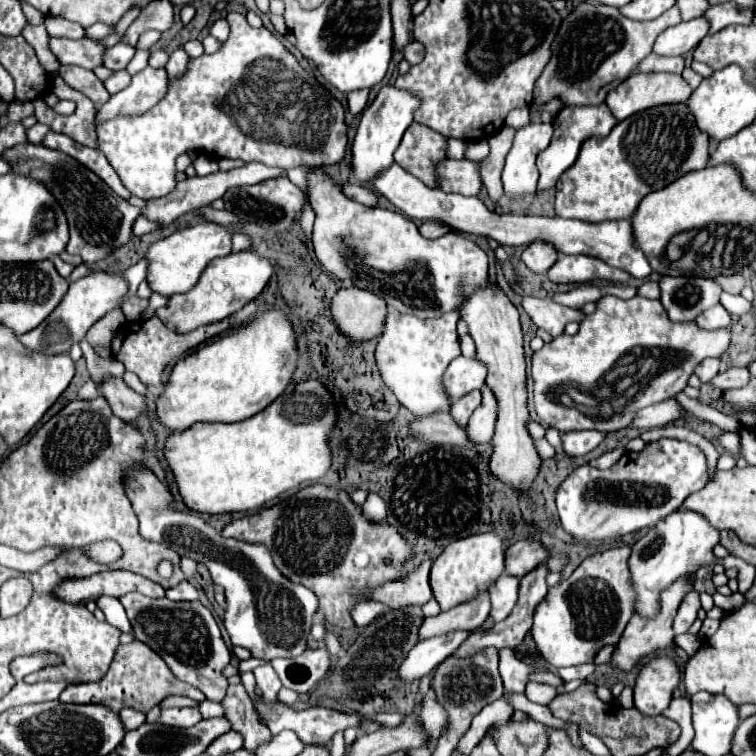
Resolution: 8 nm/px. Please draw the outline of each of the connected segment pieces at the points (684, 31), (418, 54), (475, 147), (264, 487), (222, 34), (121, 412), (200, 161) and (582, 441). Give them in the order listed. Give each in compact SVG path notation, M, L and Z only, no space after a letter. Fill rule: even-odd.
M695 18L689 22L675 24L659 34L653 52L661 56L683 56L691 48L695 48L701 38L707 36L707 18Z
M413 41L409 48L405 48L405 59L411 66L419 64L424 58L424 46L418 42Z
M475 140L475 142L467 142L465 148L465 158L471 162L481 162L483 158L487 158L489 154L489 144L487 140Z
M317 380L295 384L291 392L281 394L259 414L233 422L233 424L195 424L185 432L175 432L167 438L163 454L165 462L173 472L175 484L183 504L193 512L203 514L225 514L225 512L247 512L265 506L279 494L297 488L301 484L319 480L331 466L329 452L329 430L335 426L335 400Z
M223 20L211 24L211 36L215 36L215 38L221 40L221 42L225 42L227 36L229 36L229 24L223 22Z
M103 378L97 388L111 406L113 414L117 414L121 420L131 422L139 414L145 414L145 398L133 392L121 378Z
M199 154L199 156L193 160L193 168L195 168L197 176L207 176L207 174L219 170L217 160L215 160L213 156L205 156L205 154Z
M573 430L561 434L561 444L565 454L569 456L583 456L599 446L599 442L605 438L605 434L599 434L597 430Z

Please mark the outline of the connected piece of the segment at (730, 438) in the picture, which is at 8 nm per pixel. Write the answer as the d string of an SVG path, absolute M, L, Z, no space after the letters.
M725 432L719 436L719 444L733 456L741 456L741 436L739 432Z

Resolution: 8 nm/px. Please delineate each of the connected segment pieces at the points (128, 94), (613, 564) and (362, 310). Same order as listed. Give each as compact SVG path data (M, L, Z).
M143 68L131 78L131 84L119 94L111 96L95 114L95 126L115 116L145 114L167 94L167 72L163 68Z
M619 546L587 556L571 578L551 586L547 598L539 602L531 634L539 654L551 668L591 662L597 650L619 642L635 604L635 590L627 566L629 554L630 546Z
M351 286L337 290L337 294L331 298L329 314L337 332L349 342L359 344L379 338L387 306L383 298L377 298L369 290Z

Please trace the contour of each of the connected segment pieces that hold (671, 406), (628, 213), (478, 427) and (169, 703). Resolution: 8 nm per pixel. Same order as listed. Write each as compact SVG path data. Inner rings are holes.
M669 398L667 402L659 402L655 406L647 406L643 410L639 410L639 414L635 414L635 422L631 422L629 428L637 428L637 430L647 430L647 428L663 428L669 422L673 422L675 418L679 418L683 412L683 408Z
M685 104L657 106L637 112L623 122L619 122L607 138L589 138L583 142L575 164L563 172L557 182L555 214L563 218L575 218L583 222L603 222L603 220L623 220L631 218L639 202L655 190L661 190L685 176L687 172L701 170L709 160L709 138L695 126L693 114Z
M483 386L481 392L483 392L483 402L479 404L479 408L473 412L473 416L465 426L471 444L487 444L493 436L493 428L497 420L497 404L493 392L487 386Z
M167 696L161 702L161 708L185 708L185 706L197 706L197 702L191 698L181 698L181 696Z

